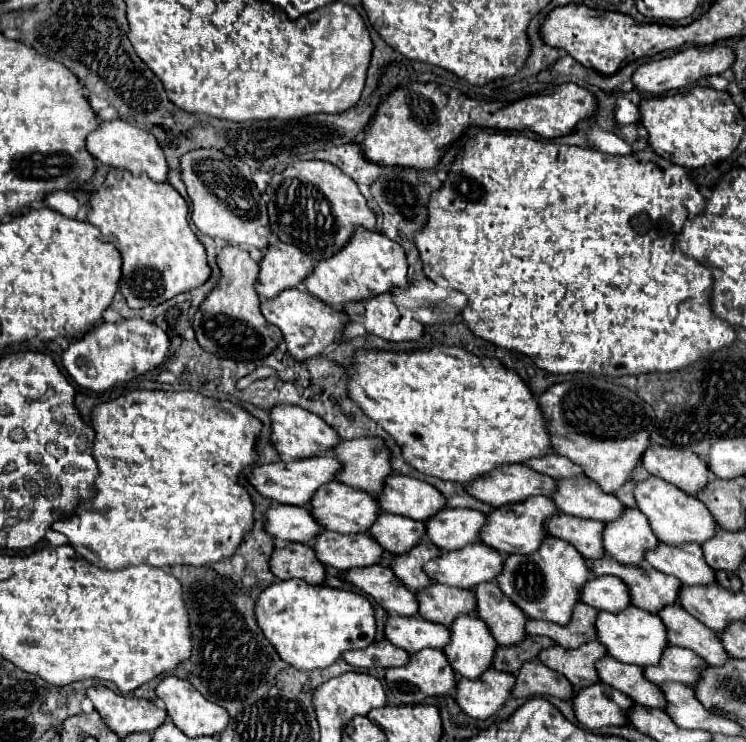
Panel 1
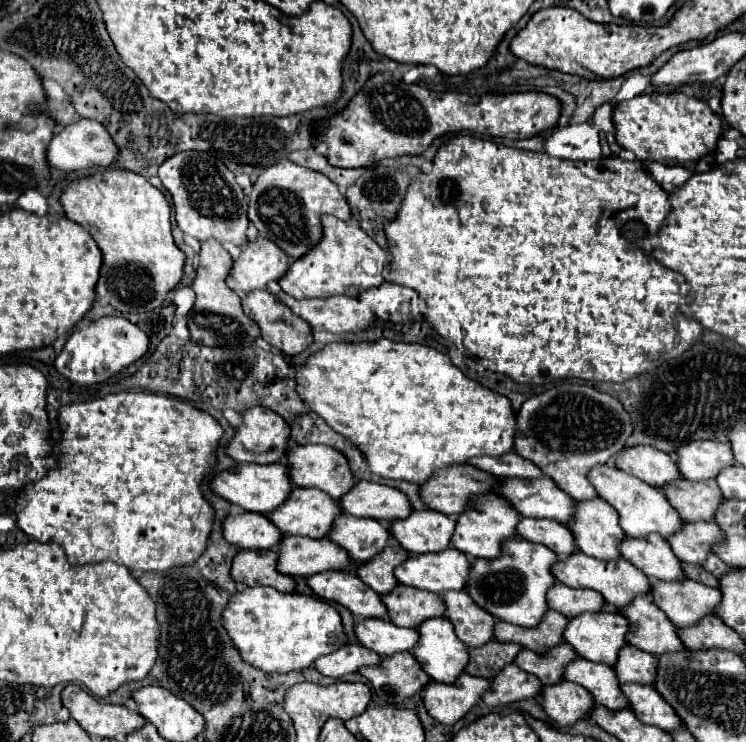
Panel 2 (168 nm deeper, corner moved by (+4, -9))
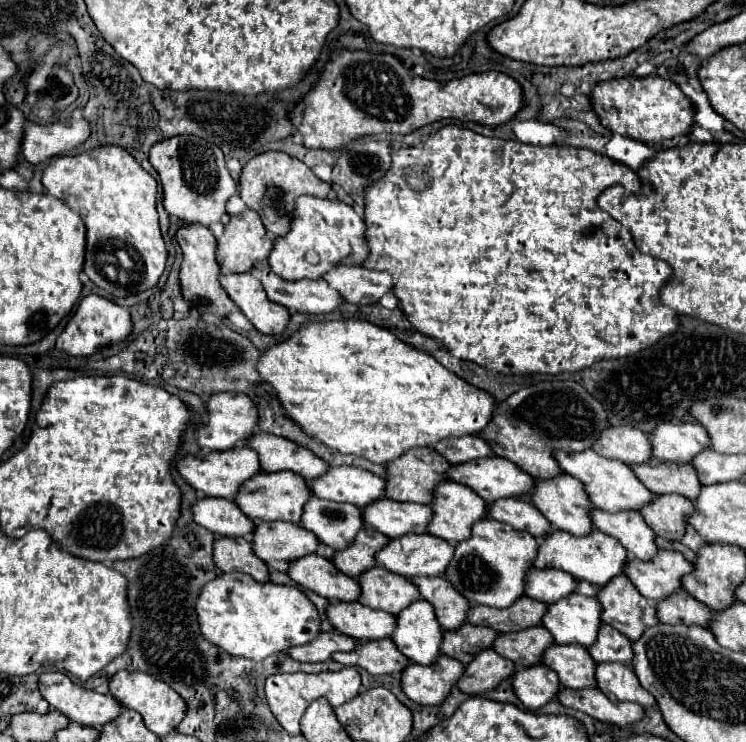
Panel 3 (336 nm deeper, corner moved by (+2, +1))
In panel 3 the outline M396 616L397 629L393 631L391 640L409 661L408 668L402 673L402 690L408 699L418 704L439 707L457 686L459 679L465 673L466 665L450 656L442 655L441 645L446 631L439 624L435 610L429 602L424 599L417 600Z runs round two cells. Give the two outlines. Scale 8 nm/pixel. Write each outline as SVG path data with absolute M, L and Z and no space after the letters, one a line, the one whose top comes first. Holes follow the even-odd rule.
M424 599L417 600L399 612L397 629L391 640L410 663L430 666L440 659L446 631L439 624L433 606Z
M441 655L437 663L430 666L409 662L402 673L402 690L408 699L418 704L439 707L449 698L465 669L466 665L447 655Z

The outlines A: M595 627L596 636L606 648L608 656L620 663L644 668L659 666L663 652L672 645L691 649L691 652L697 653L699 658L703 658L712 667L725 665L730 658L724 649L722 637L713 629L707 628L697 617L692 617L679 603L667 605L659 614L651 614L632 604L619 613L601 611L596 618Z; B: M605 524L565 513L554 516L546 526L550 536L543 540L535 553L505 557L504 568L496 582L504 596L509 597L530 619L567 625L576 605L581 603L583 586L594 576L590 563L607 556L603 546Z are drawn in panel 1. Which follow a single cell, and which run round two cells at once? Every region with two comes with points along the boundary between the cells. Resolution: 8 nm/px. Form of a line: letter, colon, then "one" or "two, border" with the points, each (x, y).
A: two, border (658, 614), (666, 628), (667, 640), (670, 645)
B: two, border (550, 536), (554, 535), (566, 540), (589, 563)

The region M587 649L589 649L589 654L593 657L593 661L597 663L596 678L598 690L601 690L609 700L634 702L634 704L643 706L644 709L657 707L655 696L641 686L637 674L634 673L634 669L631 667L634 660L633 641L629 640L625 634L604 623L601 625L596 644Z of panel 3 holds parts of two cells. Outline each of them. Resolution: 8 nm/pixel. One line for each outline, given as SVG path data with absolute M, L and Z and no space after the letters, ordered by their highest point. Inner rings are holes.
M609 624L601 625L596 644L588 647L595 663L620 663L632 665L634 660L633 641Z
M597 663L597 687L609 700L634 702L644 709L657 707L655 696L641 686L633 667L620 663Z

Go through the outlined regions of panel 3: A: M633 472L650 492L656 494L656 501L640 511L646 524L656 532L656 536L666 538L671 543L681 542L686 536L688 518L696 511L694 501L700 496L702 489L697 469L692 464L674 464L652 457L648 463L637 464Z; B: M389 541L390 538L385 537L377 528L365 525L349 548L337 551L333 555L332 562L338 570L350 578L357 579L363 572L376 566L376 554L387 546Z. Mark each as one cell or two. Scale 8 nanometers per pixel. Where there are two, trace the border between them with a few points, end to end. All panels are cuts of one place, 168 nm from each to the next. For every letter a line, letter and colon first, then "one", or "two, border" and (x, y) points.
A: two, border (656, 496), (678, 494), (693, 501)
B: one

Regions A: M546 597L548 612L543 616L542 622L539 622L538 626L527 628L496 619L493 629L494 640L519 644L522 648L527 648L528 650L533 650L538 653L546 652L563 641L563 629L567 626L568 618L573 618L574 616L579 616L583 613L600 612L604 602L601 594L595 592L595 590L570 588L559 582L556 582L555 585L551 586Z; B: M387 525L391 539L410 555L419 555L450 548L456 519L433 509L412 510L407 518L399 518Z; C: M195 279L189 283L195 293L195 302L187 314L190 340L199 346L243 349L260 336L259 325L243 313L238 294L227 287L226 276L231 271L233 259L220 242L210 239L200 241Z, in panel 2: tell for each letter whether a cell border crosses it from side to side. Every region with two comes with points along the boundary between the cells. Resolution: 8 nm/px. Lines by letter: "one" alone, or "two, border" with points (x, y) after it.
A: two, border (548, 609), (554, 609), (562, 613), (567, 619)
B: one
C: one

